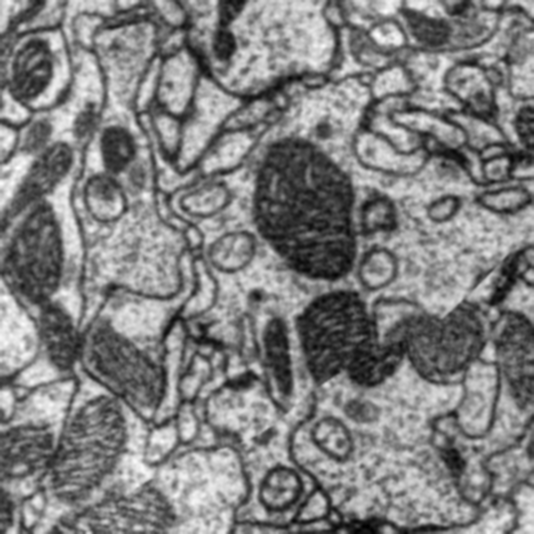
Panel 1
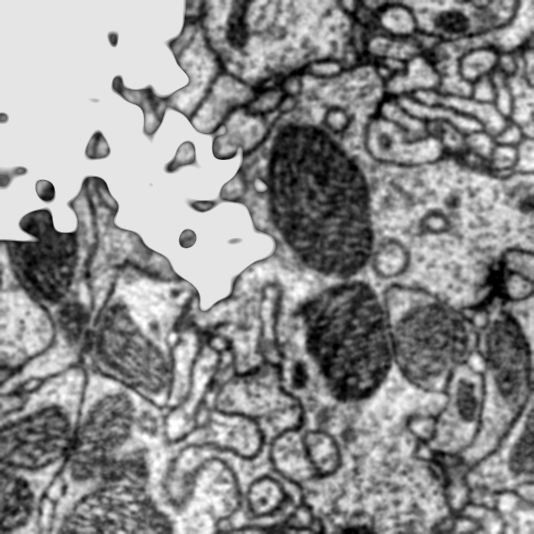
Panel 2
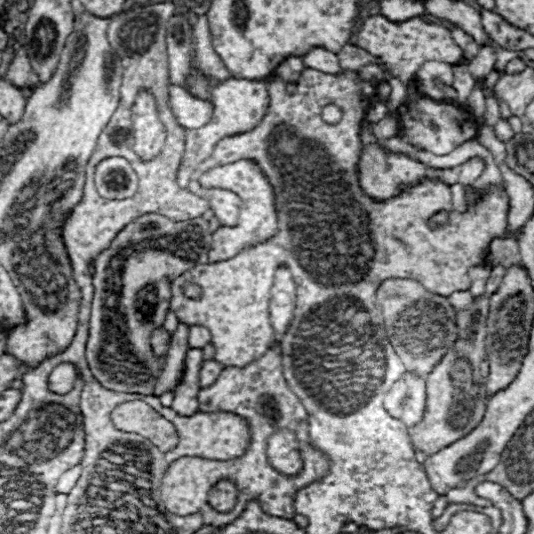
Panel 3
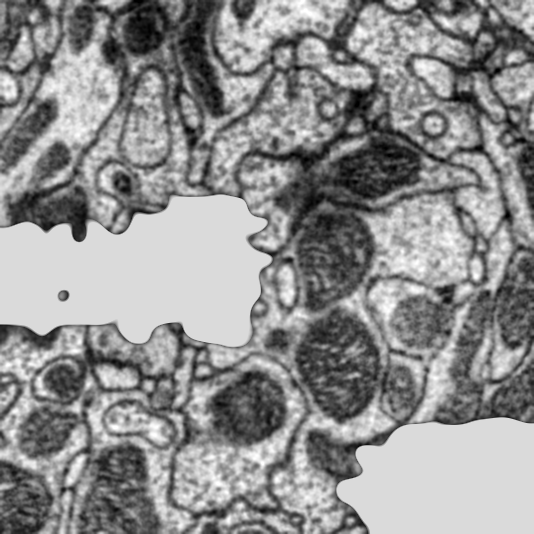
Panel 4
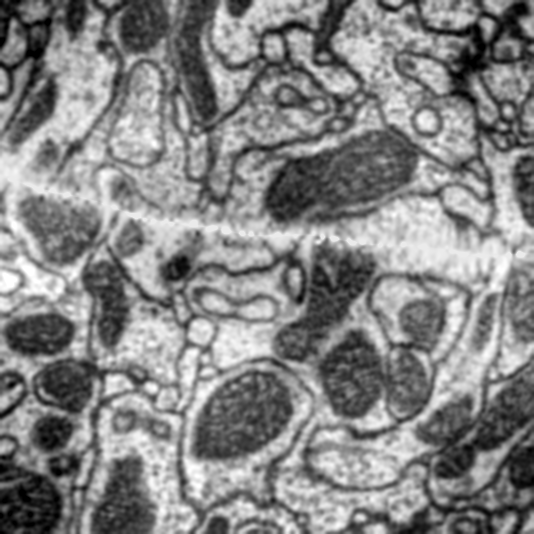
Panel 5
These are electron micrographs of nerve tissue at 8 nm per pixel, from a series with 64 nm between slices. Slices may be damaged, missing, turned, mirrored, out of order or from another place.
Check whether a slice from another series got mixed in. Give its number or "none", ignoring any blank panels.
none

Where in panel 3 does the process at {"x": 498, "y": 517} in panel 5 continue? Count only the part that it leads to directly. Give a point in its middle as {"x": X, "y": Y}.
{"x": 514, "y": 527}

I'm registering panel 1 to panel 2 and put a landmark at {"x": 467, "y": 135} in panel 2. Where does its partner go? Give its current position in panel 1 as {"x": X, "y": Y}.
{"x": 454, "y": 144}

